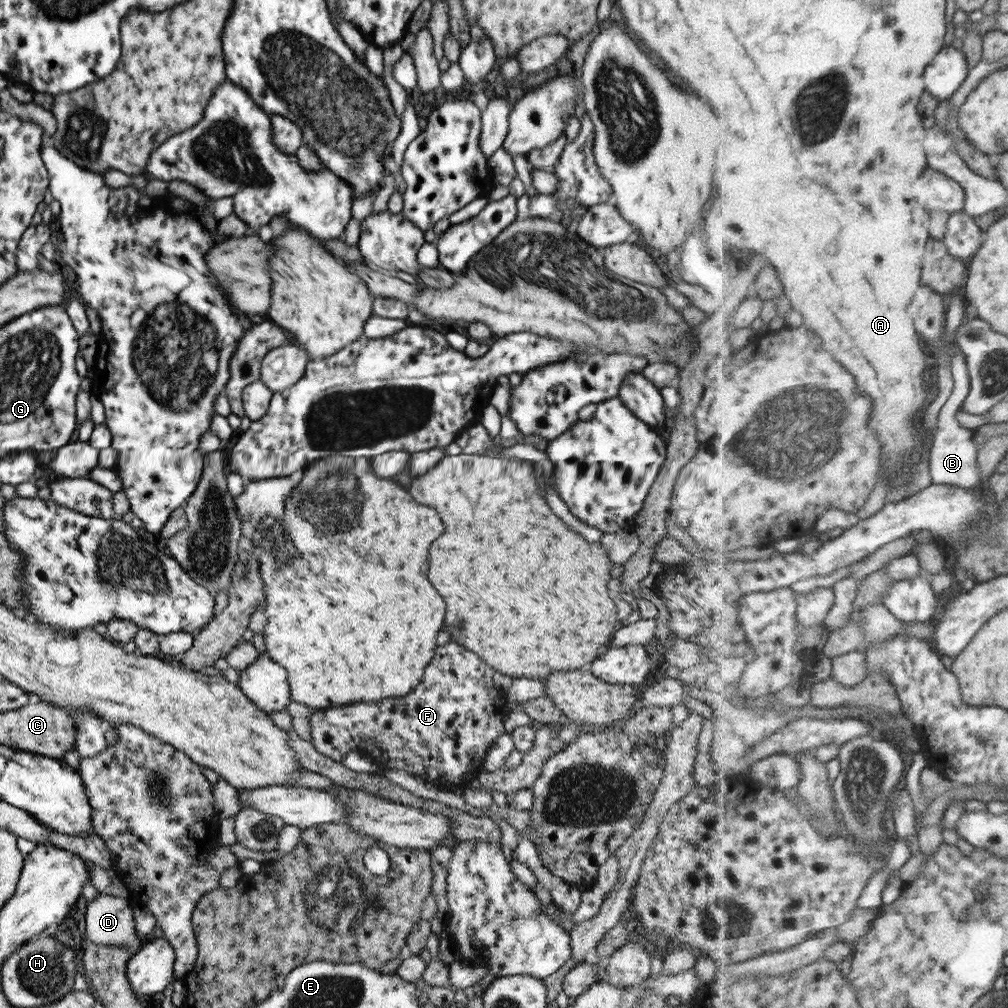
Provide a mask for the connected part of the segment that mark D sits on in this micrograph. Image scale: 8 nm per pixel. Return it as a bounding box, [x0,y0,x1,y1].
[85,893,141,951]

